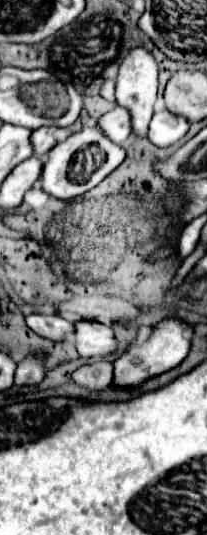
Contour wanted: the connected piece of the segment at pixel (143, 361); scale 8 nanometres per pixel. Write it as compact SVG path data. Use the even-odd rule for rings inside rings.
M163 319L149 335L149 339L141 345L141 347L129 347L127 353L123 353L115 363L115 371L113 371L113 387L119 387L119 389L135 389L139 385L143 385L147 379L151 377L157 377L157 375L163 375L171 369L175 369L189 353L189 347L191 347L191 341L185 339L183 331L185 331L185 323L179 321L179 319Z

